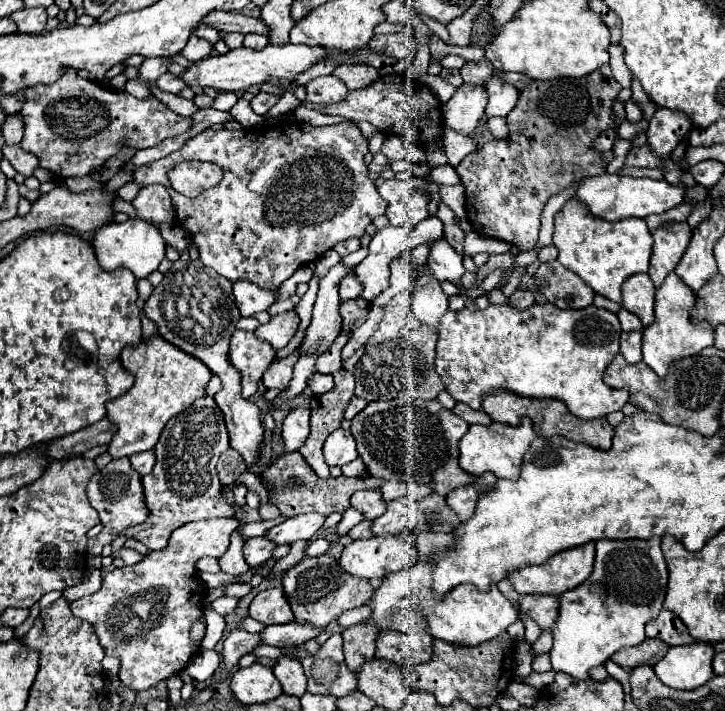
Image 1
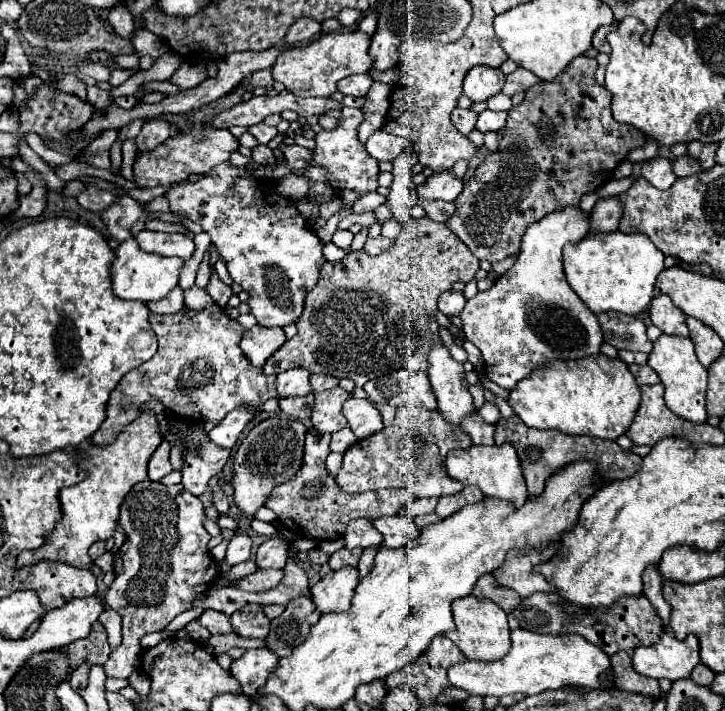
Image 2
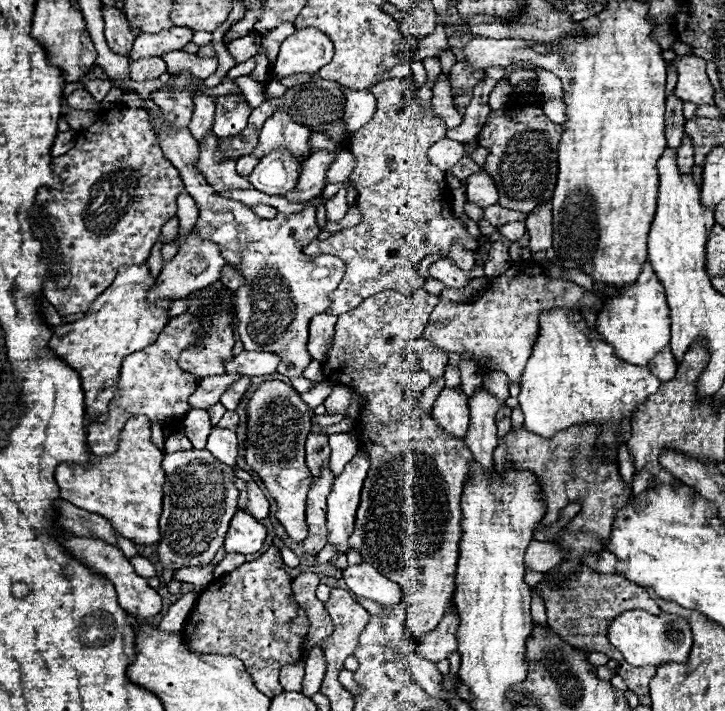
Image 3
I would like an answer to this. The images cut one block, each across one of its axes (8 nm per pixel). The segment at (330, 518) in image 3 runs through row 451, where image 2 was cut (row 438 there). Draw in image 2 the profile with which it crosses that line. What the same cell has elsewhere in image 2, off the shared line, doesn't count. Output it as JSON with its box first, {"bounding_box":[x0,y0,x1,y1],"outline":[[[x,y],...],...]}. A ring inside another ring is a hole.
{"bounding_box":[344,396,382,440],"outline":[[[350,396],[344,402],[344,416],[348,420],[350,430],[356,434],[358,440],[368,438],[370,434],[382,428],[382,414],[368,398]]]}

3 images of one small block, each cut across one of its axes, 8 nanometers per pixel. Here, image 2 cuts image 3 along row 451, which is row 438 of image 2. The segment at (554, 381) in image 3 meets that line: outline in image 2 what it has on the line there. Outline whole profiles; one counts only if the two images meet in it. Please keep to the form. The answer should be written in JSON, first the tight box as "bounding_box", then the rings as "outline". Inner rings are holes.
{"bounding_box":[510,354,640,440],"outline":[[[604,354],[590,356],[578,362],[556,360],[548,364],[546,370],[532,372],[526,380],[520,380],[510,394],[512,410],[530,428],[538,428],[538,430],[558,428],[564,434],[586,434],[586,436],[608,438],[608,440],[616,440],[626,432],[638,410],[638,404],[640,404],[640,386],[636,384],[636,378],[630,376],[628,366],[622,364],[622,360],[610,360]]]}

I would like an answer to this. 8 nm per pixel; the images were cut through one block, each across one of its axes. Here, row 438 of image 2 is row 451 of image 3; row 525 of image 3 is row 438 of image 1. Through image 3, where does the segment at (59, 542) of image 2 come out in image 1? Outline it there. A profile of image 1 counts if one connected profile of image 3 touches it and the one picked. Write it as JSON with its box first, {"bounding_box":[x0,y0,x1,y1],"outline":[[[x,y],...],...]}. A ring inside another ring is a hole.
{"bounding_box":[106,336,212,458],"outline":[[[160,336],[138,344],[136,348],[126,346],[122,350],[122,366],[134,376],[132,388],[106,404],[106,416],[116,426],[112,440],[108,442],[108,454],[112,458],[124,458],[138,452],[152,450],[160,438],[166,422],[192,406],[194,400],[202,398],[212,372],[194,356],[182,352]]]}

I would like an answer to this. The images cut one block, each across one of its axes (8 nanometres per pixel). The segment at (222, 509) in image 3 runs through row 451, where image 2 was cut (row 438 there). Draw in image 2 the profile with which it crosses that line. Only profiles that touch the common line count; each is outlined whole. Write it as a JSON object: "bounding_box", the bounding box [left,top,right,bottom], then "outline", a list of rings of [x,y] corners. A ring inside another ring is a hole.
{"bounding_box":[182,424,230,496],"outline":[[[200,424],[186,432],[186,442],[188,446],[182,468],[182,484],[194,496],[202,496],[206,492],[208,480],[222,470],[230,452],[224,448],[214,448],[214,444],[206,440],[206,432],[202,432]]]}

